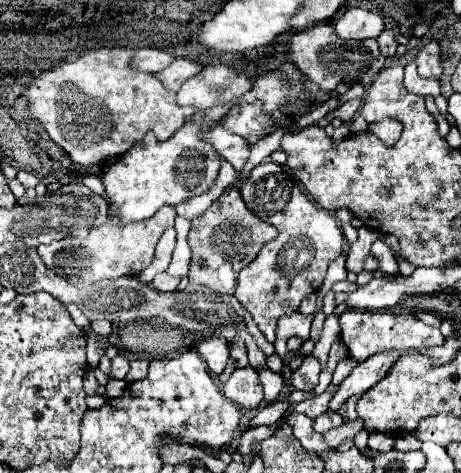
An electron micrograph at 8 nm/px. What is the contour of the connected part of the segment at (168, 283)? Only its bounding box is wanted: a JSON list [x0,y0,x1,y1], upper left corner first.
[153,272,179,292]

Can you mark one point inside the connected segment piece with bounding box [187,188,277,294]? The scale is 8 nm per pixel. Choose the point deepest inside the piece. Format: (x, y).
(227, 237)

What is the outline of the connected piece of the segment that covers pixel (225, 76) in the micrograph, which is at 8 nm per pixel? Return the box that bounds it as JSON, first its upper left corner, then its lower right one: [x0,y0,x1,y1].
[177,64,251,110]

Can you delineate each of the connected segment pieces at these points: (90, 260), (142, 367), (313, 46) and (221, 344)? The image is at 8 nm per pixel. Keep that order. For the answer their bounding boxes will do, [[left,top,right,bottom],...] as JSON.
[[37,206,177,286],[125,360,149,384],[291,24,385,92],[197,338,229,374]]

